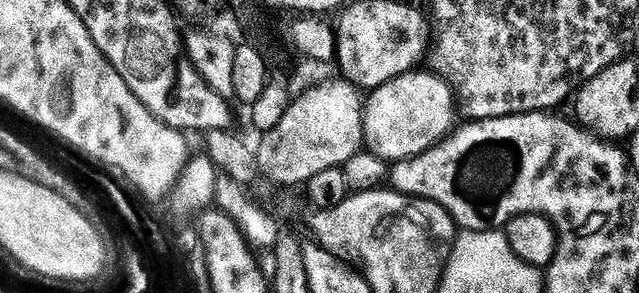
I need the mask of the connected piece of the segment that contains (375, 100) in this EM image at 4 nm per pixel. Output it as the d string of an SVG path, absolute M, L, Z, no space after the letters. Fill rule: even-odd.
M415 70L369 93L364 107L365 149L385 162L407 160L439 143L436 118L448 114L448 102L455 98L451 86L426 70Z

